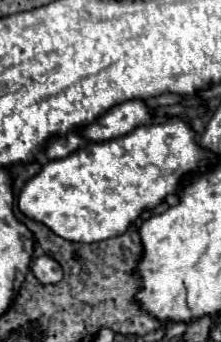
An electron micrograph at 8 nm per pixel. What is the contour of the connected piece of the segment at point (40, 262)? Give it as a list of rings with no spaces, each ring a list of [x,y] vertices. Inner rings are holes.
[[[39,254],[35,258],[31,270],[41,284],[53,284],[53,282],[59,282],[63,278],[63,268],[59,268],[59,264],[47,254]]]

